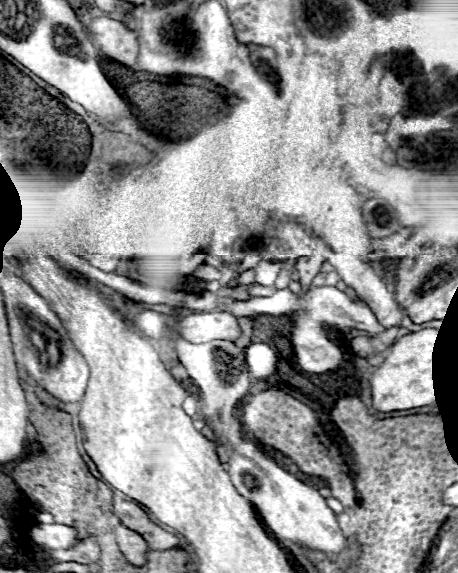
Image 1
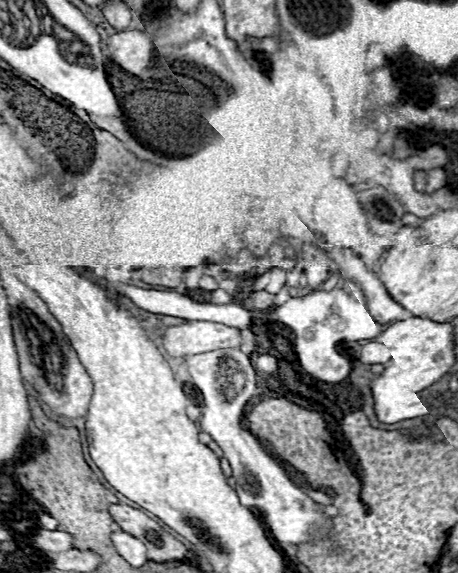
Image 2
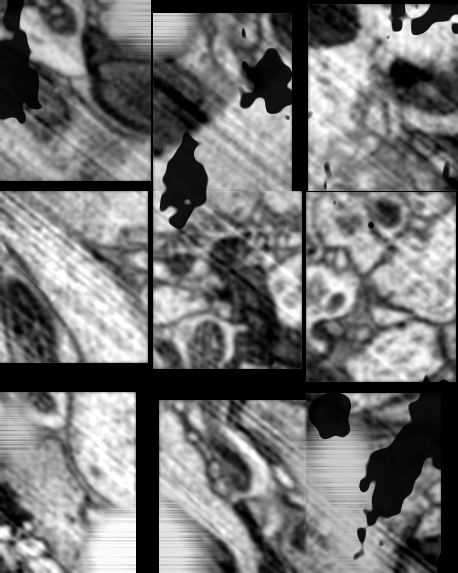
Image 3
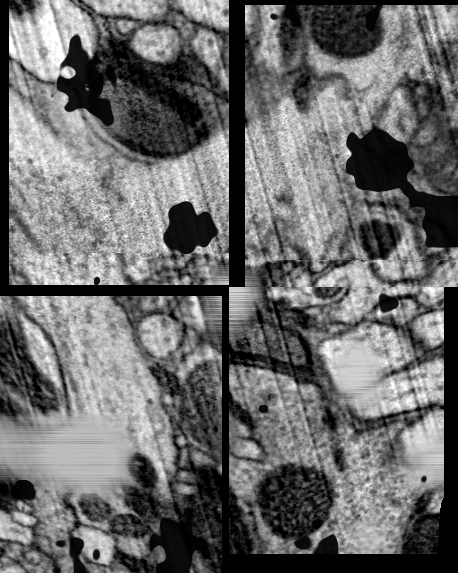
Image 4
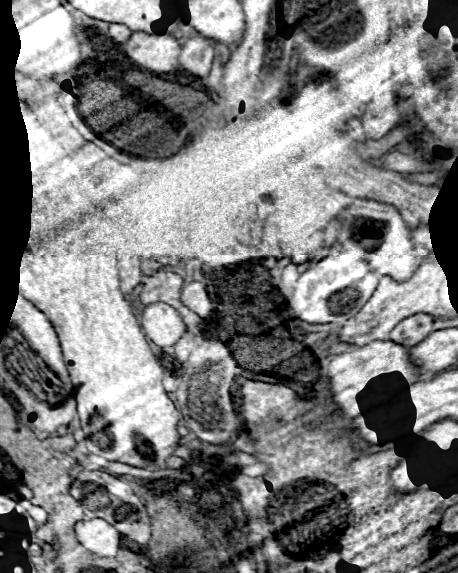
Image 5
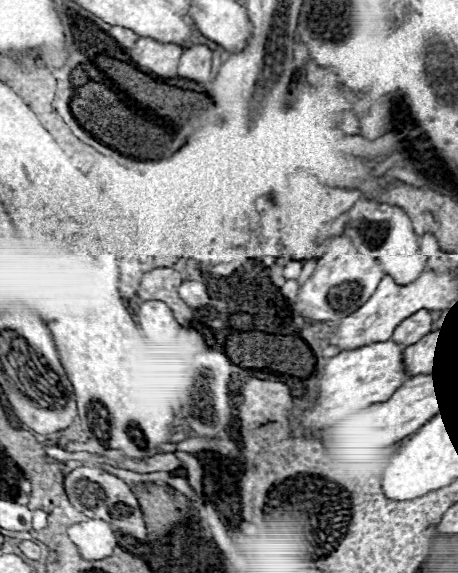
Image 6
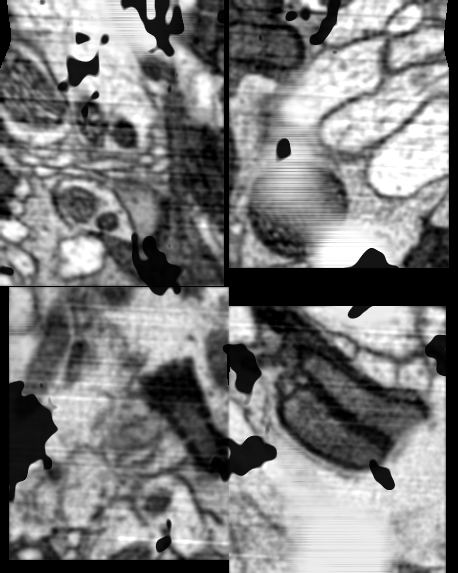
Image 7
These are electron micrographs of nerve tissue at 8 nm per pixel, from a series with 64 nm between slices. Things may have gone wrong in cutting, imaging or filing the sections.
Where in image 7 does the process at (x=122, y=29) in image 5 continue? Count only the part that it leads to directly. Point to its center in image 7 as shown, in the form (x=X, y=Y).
(x=345, y=347)

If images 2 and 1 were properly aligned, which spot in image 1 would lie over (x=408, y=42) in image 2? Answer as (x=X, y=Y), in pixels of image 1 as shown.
(x=415, y=52)

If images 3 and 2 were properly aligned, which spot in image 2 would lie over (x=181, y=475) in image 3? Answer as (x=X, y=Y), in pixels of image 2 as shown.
(x=190, y=478)

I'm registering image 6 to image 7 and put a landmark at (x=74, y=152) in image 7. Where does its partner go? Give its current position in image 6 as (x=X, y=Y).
(x=79, y=440)

